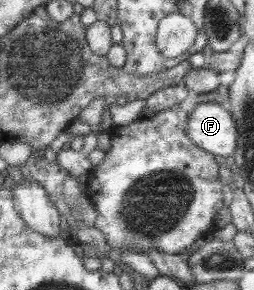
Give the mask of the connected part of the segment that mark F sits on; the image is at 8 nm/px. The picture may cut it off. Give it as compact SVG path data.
M197 103L188 113L185 135L192 145L211 155L228 157L233 154L237 129L227 106L214 103Z

